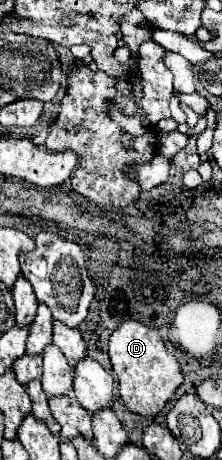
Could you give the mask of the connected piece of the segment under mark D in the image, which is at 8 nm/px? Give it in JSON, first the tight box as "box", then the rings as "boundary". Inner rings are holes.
{"box":[109,321,183,417],"boundary":[[[127,321],[111,333],[109,339],[111,369],[119,381],[119,395],[129,411],[141,417],[155,417],[161,413],[177,387],[183,383],[183,373],[177,359],[165,349],[159,331],[139,321]]]}

